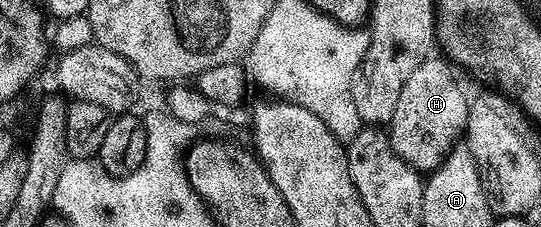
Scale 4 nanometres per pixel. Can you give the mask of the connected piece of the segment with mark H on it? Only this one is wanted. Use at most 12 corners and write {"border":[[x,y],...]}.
{"border":[[445,57],[408,76],[388,123],[416,171],[465,135],[470,103]]}

